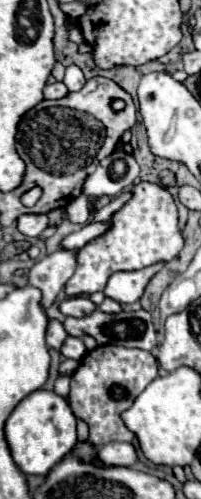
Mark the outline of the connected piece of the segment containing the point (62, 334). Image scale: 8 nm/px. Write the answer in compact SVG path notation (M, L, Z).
M49 320L49 326L47 326L47 346L59 350L65 338L67 338L67 332L65 332L63 324L59 320Z

